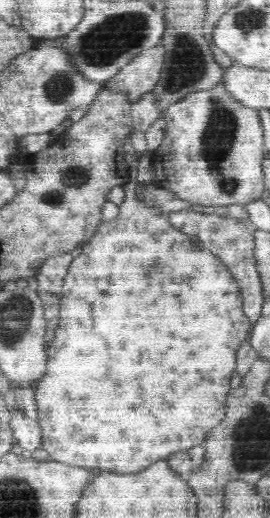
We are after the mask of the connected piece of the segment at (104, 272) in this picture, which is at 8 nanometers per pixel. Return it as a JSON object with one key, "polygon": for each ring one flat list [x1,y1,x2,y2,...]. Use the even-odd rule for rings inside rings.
{"polygon":[[136,181,127,182,125,201,118,205,115,219,101,222,97,231,84,243,81,254,71,261,63,279,62,293,59,295,59,317,57,333,51,347,46,349,47,371,41,379,35,379,35,410,41,430,41,447,47,451,50,459,61,463,73,463,79,467,99,467,117,473,137,473,143,471,149,463,155,463,171,453,195,447,203,443,209,429,217,427,225,419,225,411,231,378,235,369,235,357,239,348,250,336,254,323,243,313,244,297,237,278,218,256,209,250,195,247,191,237,173,227,167,214,156,207,147,205,138,192]]}

